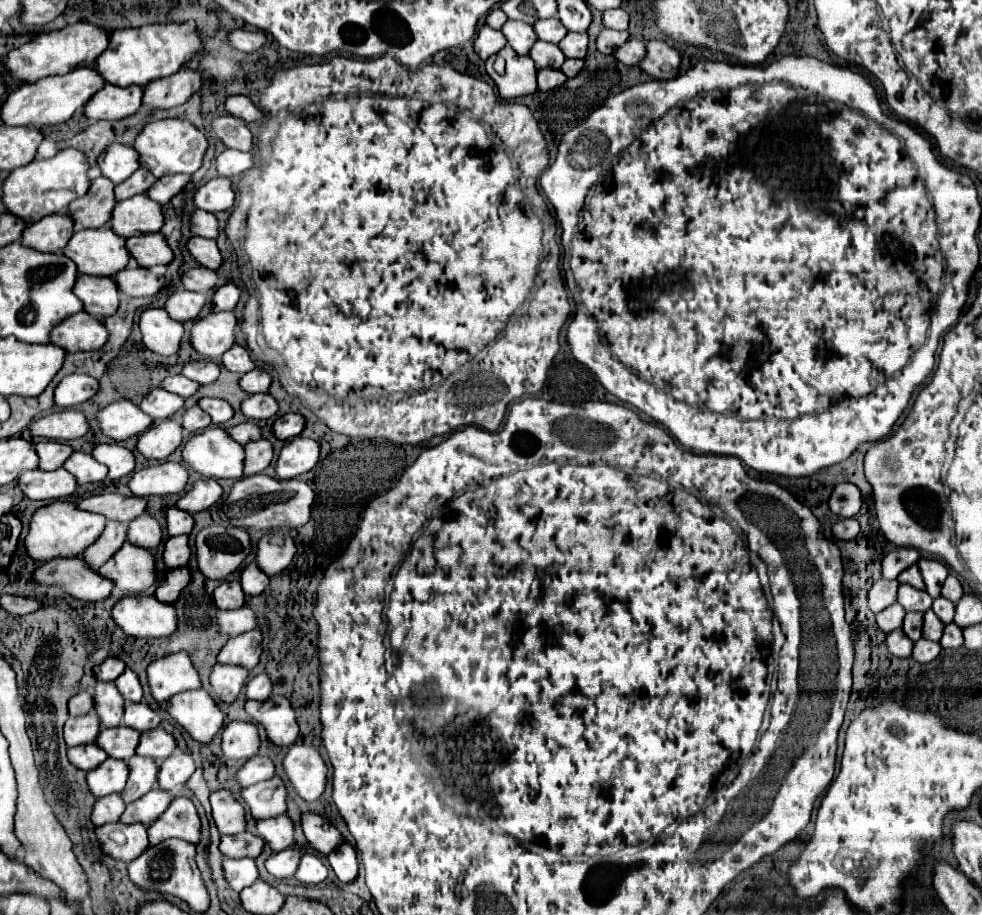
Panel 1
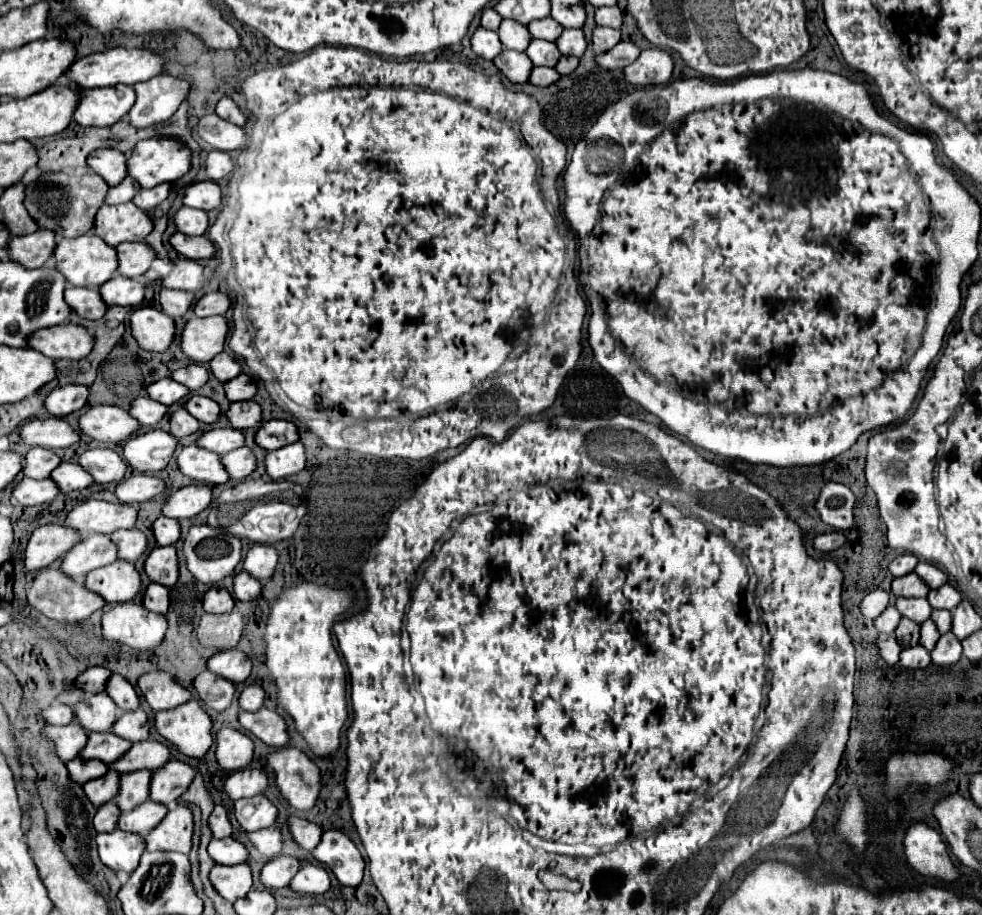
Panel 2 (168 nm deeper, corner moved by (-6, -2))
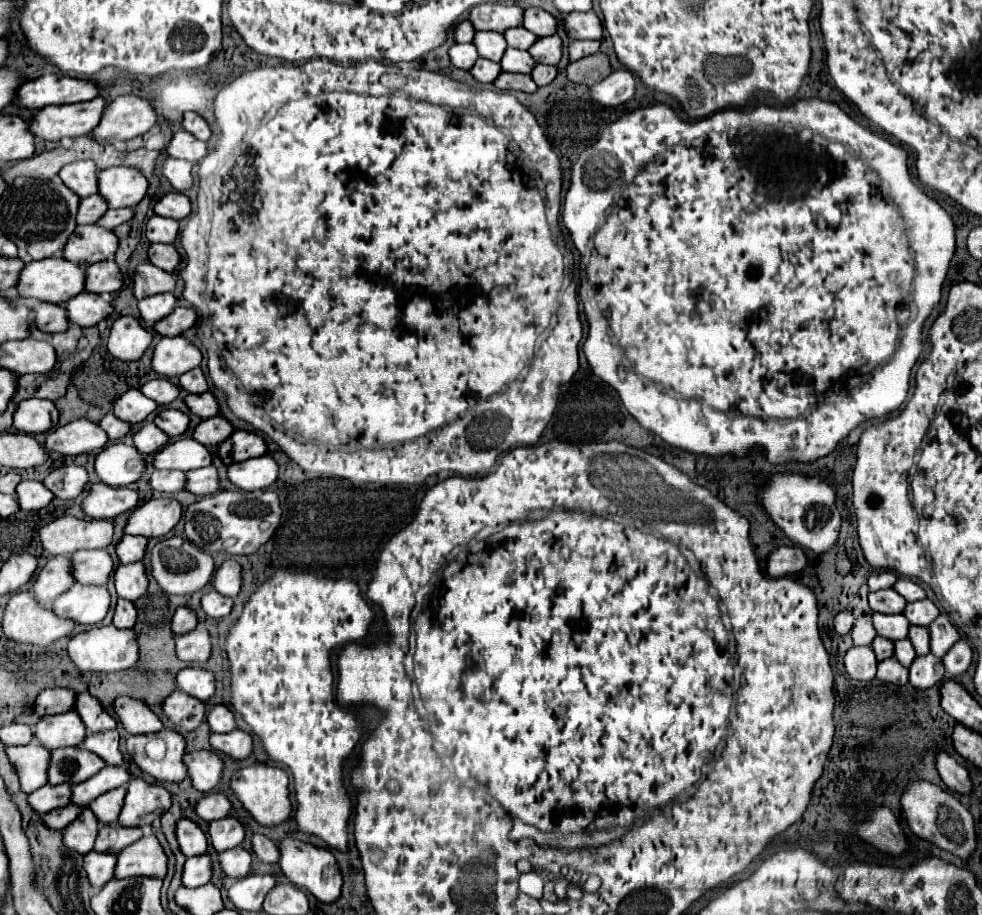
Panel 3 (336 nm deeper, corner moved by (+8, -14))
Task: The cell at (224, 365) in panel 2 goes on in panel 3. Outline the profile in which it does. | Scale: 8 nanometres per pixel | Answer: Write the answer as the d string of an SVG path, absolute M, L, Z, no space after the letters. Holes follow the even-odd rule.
M196 367L196 369L192 369L192 371L184 373L184 375L180 375L178 385L184 391L188 391L188 393L204 393L204 391L208 391L208 383L206 383L206 377L204 377L204 373L202 373L200 367Z

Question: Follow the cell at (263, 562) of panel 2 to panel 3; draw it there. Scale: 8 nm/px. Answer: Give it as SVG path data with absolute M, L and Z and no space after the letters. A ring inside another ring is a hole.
M226 559L216 571L212 579L214 591L226 597L236 597L242 585L242 575L240 575L240 565L234 559Z

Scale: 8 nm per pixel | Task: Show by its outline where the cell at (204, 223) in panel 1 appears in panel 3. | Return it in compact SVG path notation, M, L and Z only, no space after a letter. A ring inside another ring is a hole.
M152 215L146 223L146 237L150 243L174 243L178 235L178 221Z

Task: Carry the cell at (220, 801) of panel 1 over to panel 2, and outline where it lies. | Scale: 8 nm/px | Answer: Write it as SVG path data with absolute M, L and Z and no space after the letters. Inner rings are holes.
M216 805L216 807L214 807L208 823L210 823L212 835L214 835L216 839L232 837L232 831L234 831L234 829L232 829L232 823L230 823L230 819L228 819L228 813L226 813L226 809L224 809L222 805Z

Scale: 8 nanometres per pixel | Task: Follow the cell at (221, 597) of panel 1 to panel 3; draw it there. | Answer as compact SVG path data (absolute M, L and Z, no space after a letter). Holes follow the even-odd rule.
M178 607L176 613L172 615L172 631L174 631L174 635L184 635L184 633L196 629L196 623L198 623L196 613L192 609L188 609L188 607Z

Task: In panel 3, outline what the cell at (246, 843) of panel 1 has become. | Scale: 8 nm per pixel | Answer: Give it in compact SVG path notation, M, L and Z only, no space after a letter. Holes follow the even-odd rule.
M198 855L198 857L190 857L184 863L184 871L182 871L182 885L184 887L202 887L210 881L212 869L210 869L210 857L208 855Z

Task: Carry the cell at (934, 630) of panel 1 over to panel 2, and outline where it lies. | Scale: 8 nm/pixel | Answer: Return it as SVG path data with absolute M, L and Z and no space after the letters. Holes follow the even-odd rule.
M932 619L924 621L924 623L922 623L922 631L920 631L920 633L922 633L922 635L920 635L920 645L924 645L928 651L932 651L932 649L936 647L938 637L940 637L936 623L934 623Z

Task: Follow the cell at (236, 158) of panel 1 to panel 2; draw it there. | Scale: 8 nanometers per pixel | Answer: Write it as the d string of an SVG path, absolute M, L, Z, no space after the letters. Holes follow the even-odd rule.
M212 151L206 157L206 173L214 181L220 181L218 177L228 177L234 171L234 161L228 153L224 151Z

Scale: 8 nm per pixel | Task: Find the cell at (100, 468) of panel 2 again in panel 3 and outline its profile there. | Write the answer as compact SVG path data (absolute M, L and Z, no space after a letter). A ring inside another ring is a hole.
M78 465L60 467L52 471L42 483L58 499L76 499L88 483L88 473L84 467Z

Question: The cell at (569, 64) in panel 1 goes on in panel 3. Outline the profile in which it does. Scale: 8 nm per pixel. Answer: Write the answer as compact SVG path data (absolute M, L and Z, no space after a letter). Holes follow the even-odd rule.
M536 65L534 69L532 69L532 79L538 83L538 87L544 87L544 85L548 85L548 83L552 83L552 79L556 77L556 67L552 67L552 65Z

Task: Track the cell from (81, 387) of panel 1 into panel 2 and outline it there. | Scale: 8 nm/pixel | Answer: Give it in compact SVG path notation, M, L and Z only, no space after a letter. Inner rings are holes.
M66 385L54 389L46 397L46 409L54 417L66 417L74 411L80 411L88 403L90 389L86 385Z

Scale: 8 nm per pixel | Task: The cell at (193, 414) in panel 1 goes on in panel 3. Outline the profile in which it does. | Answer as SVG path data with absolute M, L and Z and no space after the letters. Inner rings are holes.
M146 423L142 425L134 435L132 435L132 443L134 447L142 453L142 455L152 455L156 451L160 451L160 447L164 447L164 443L168 443L168 435L164 435L164 431L160 431L154 423Z

